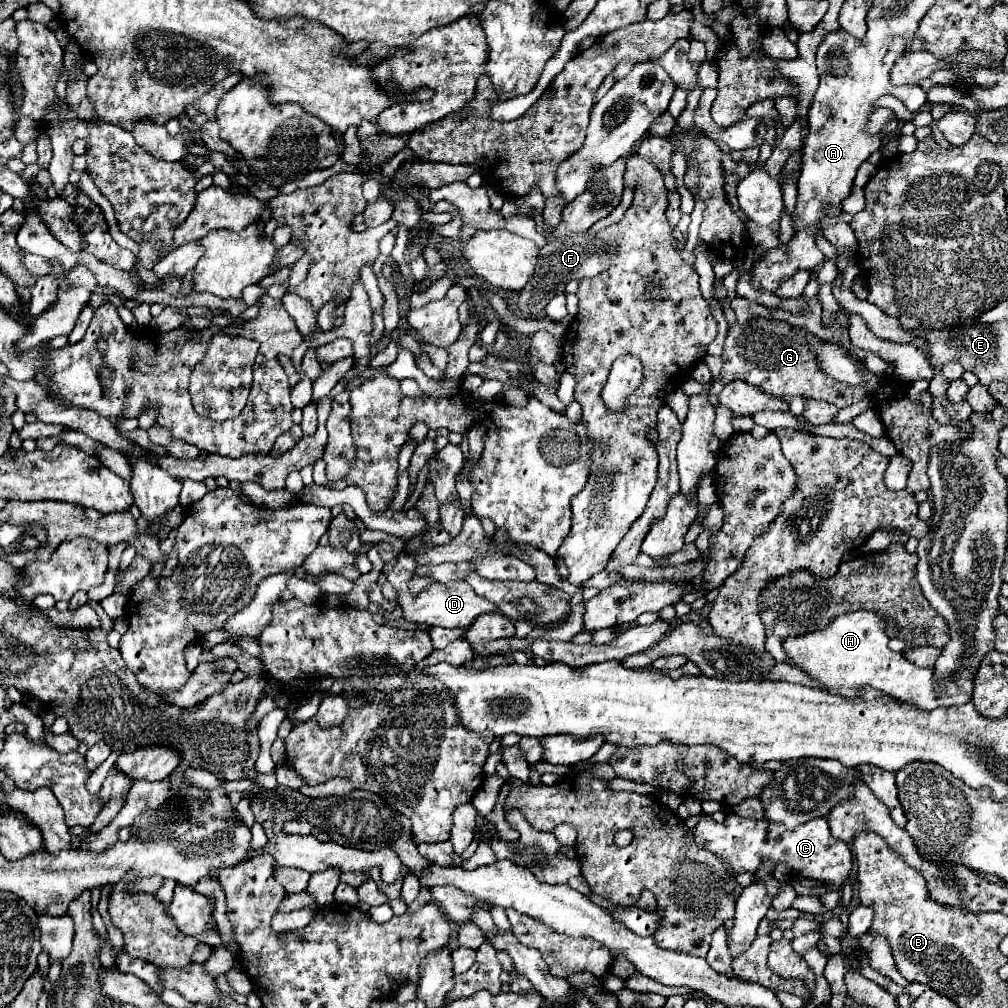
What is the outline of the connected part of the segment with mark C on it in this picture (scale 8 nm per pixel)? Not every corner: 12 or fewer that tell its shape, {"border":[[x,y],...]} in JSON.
{"border":[[702,812],[694,842],[732,874],[764,860],[792,878],[840,890],[850,844],[826,818],[784,830],[736,814],[718,824]]}

